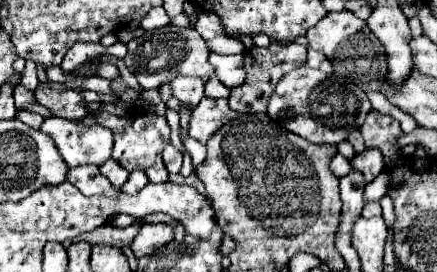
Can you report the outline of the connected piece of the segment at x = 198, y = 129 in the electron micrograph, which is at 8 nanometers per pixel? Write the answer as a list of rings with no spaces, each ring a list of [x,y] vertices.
[[[204,97],[192,111],[192,119],[188,125],[188,135],[200,143],[206,143],[220,125],[236,119],[238,113],[228,107],[226,99],[210,99]]]

